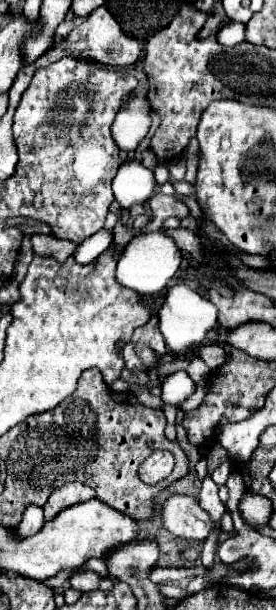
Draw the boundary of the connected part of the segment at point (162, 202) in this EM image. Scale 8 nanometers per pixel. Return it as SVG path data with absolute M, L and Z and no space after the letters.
M162 192L154 194L148 202L152 206L152 220L140 232L154 232L162 228L165 219L176 216L181 219L187 217L190 213L188 207L182 202L176 202L174 196L166 196Z

